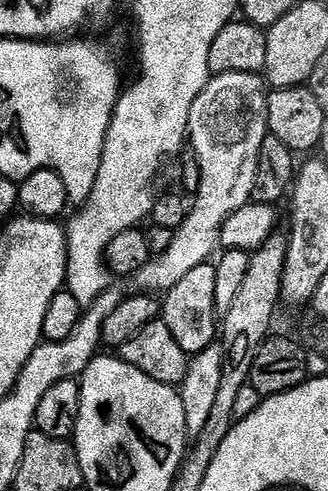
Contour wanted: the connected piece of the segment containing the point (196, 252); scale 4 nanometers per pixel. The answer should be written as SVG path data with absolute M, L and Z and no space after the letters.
M230 72L209 78L204 91L190 108L188 137L197 153L201 183L194 195L186 220L172 234L172 242L164 254L153 257L134 276L140 292L166 292L194 268L209 261L220 246L220 229L234 212L253 201L260 149L267 142L268 95L260 74Z

